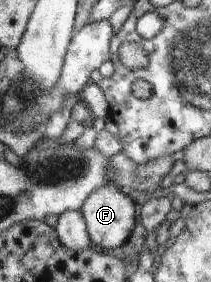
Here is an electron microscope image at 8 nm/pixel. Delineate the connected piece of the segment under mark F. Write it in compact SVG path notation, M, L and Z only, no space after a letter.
M114 183L97 188L82 204L81 216L85 220L90 243L103 251L119 248L129 239L135 225L135 206L128 193L119 189Z

